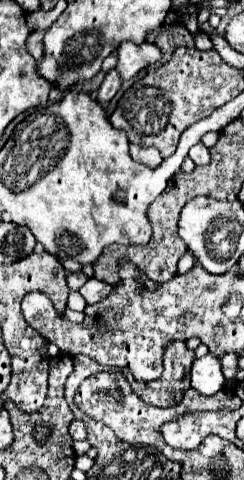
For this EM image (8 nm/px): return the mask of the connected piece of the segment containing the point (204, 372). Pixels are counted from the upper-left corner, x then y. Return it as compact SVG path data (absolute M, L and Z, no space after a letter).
M210 352L202 358L198 358L190 372L192 388L198 390L204 396L212 396L224 386L224 374L220 368L220 358L212 356Z

